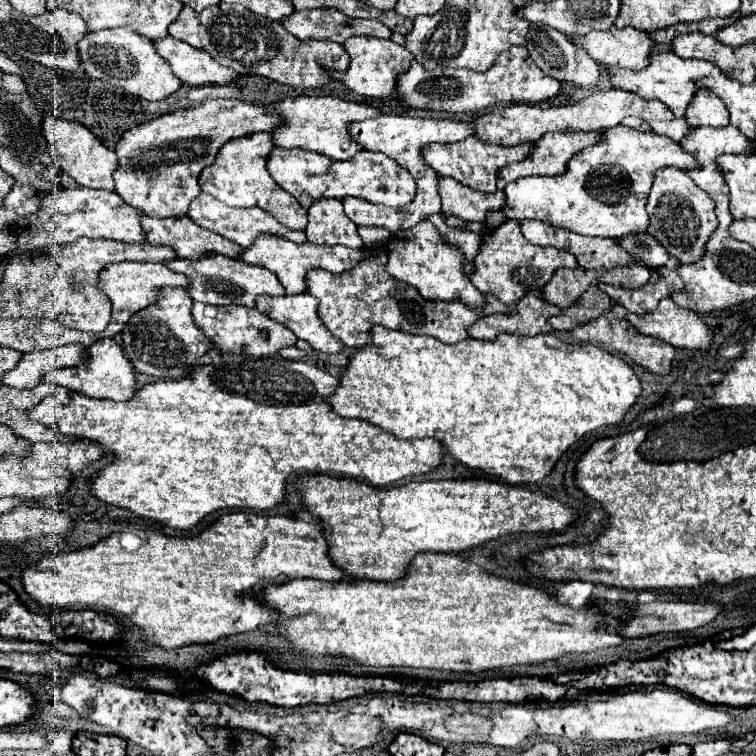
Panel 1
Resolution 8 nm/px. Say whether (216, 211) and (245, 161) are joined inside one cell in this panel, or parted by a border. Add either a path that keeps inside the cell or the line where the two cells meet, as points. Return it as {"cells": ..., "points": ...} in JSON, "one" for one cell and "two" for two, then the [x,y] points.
{"cells":"two","points":[[202,190],[231,207],[260,207],[263,211],[267,211],[269,215],[277,219],[282,226],[288,227],[288,230],[298,230]]}

